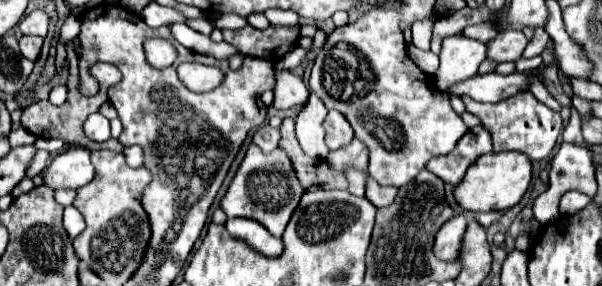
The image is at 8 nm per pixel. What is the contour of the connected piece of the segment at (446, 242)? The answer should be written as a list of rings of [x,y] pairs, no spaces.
[[[463,214],[449,220],[449,224],[443,224],[441,232],[437,232],[433,252],[443,260],[457,260],[461,256],[463,234],[467,230],[467,224],[469,222],[467,222],[467,218]]]

